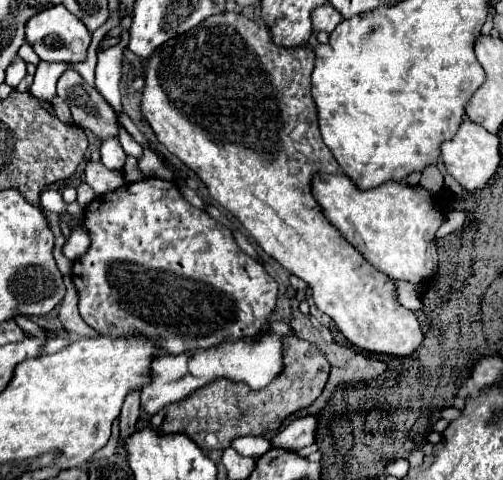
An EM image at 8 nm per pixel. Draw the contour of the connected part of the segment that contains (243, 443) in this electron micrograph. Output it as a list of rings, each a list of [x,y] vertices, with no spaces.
[[[257,435],[257,437],[237,437],[237,439],[233,439],[231,447],[235,447],[241,455],[259,457],[261,453],[271,449],[271,441],[265,439],[263,435]]]

